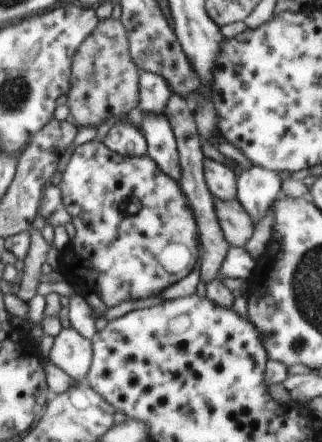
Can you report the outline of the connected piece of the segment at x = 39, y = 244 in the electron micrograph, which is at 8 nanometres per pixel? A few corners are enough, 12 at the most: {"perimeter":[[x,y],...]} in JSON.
{"perimeter":[[34,228],[18,297],[27,303],[39,295],[42,268],[52,244]]}

